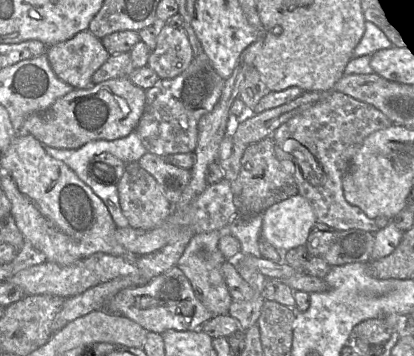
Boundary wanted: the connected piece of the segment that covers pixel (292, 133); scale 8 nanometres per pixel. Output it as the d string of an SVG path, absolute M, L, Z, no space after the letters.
M334 90L328 93L273 133L275 156L286 172L294 177L298 194L308 200L317 222L337 231L358 229L375 233L391 220L386 217L370 218L361 209L349 204L344 198L342 178L365 139L392 123L368 104Z

